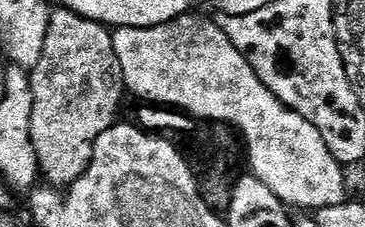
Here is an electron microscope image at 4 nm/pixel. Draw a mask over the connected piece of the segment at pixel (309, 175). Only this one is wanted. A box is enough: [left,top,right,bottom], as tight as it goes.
[112,16,344,211]

